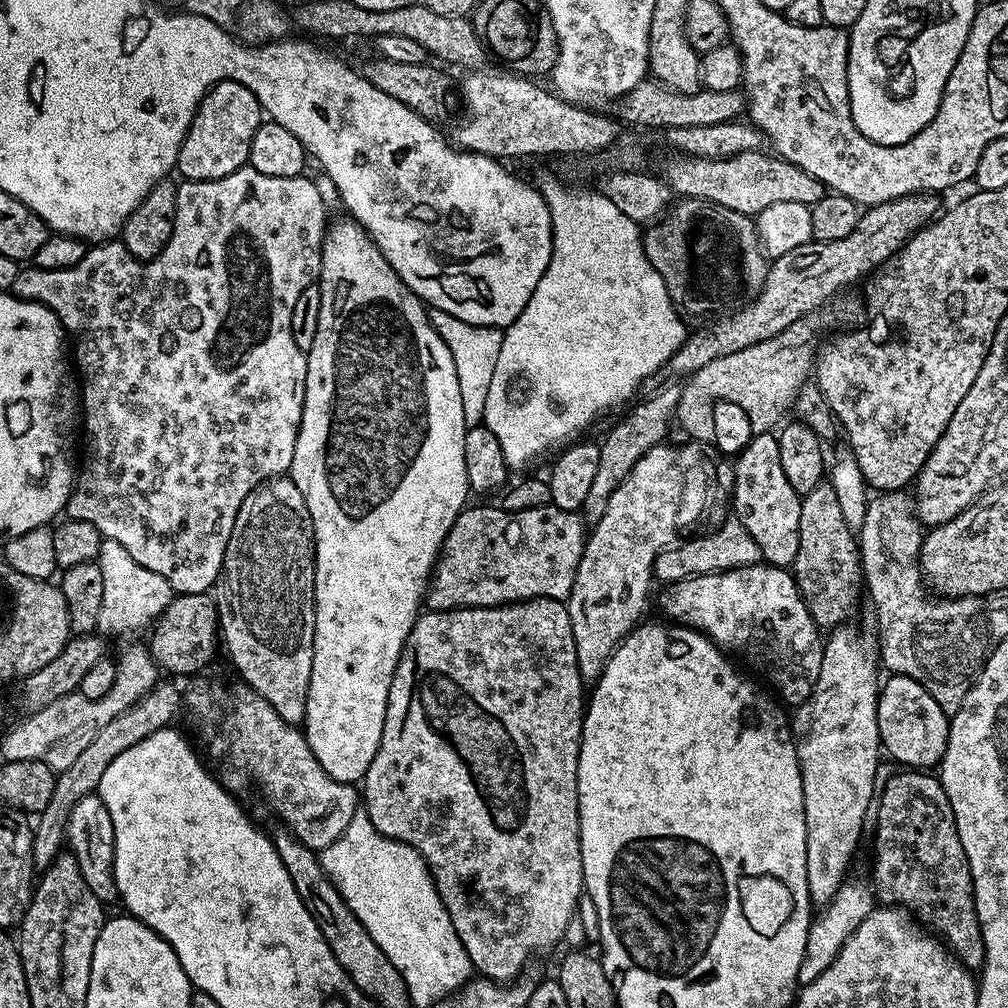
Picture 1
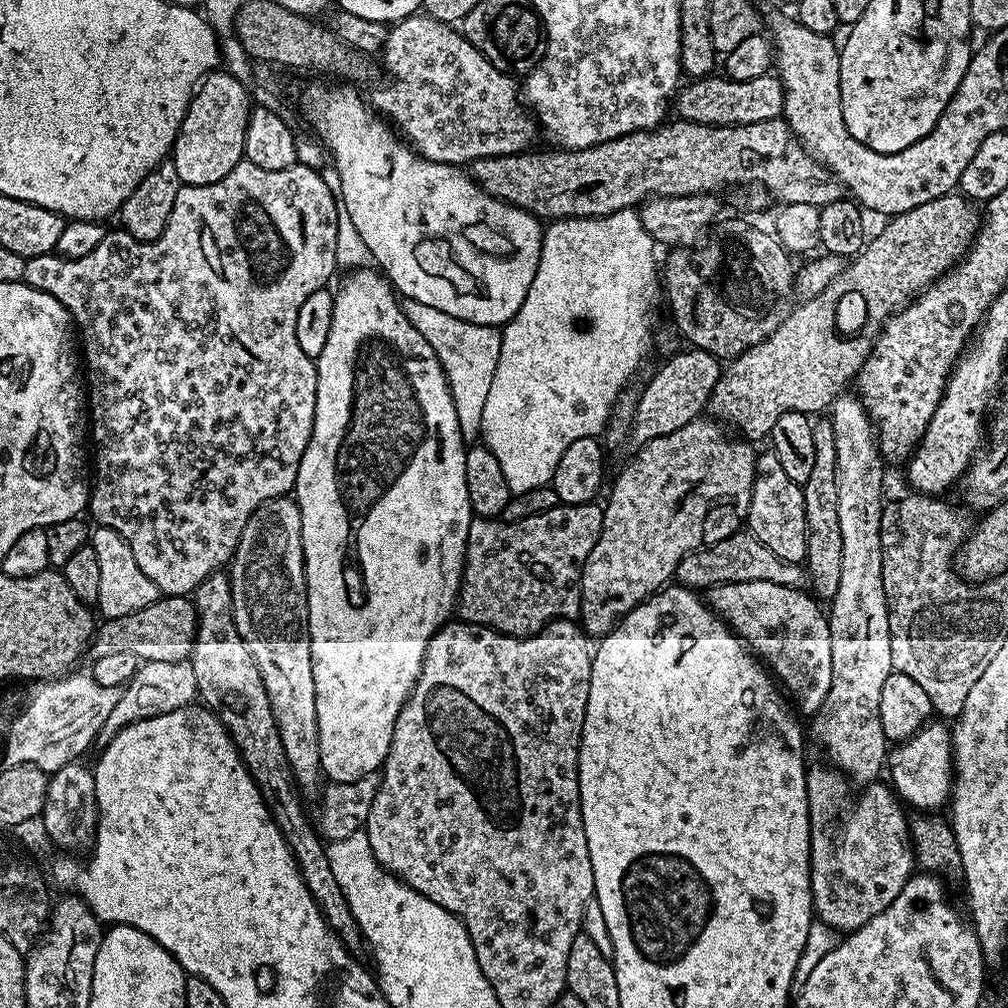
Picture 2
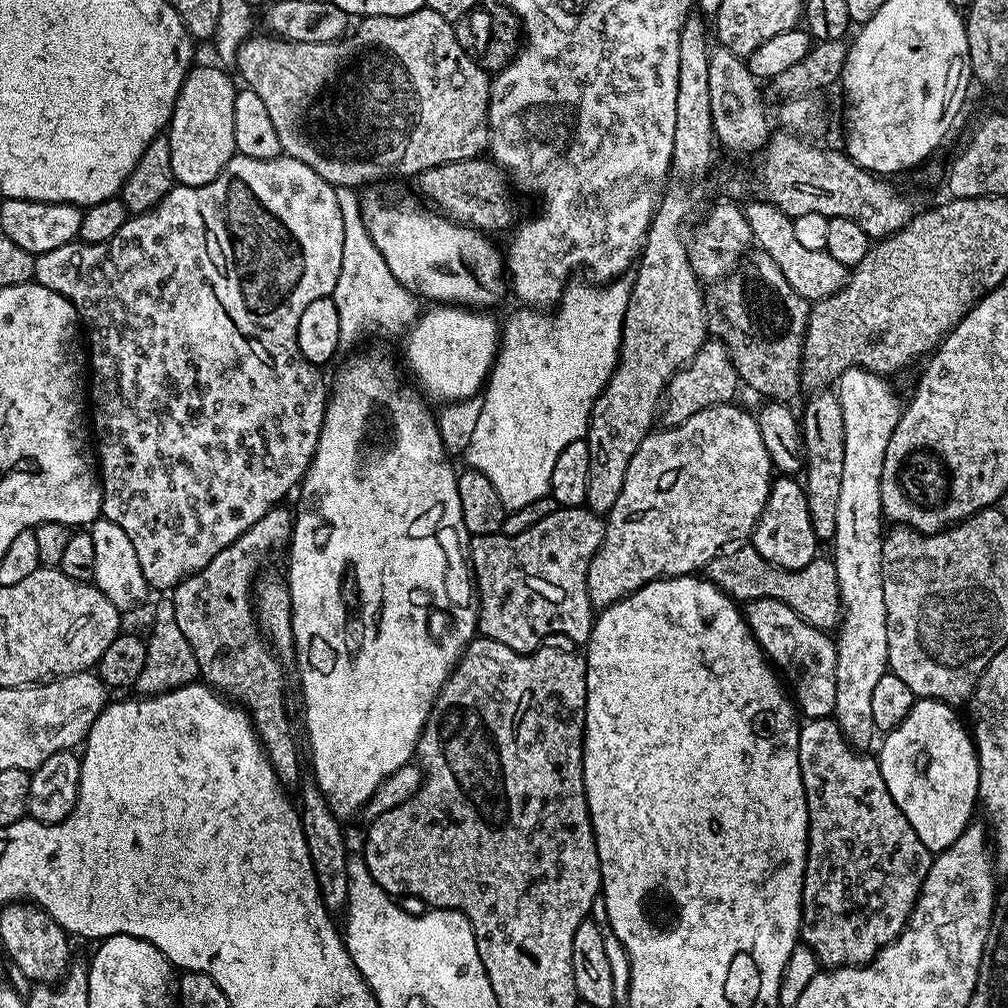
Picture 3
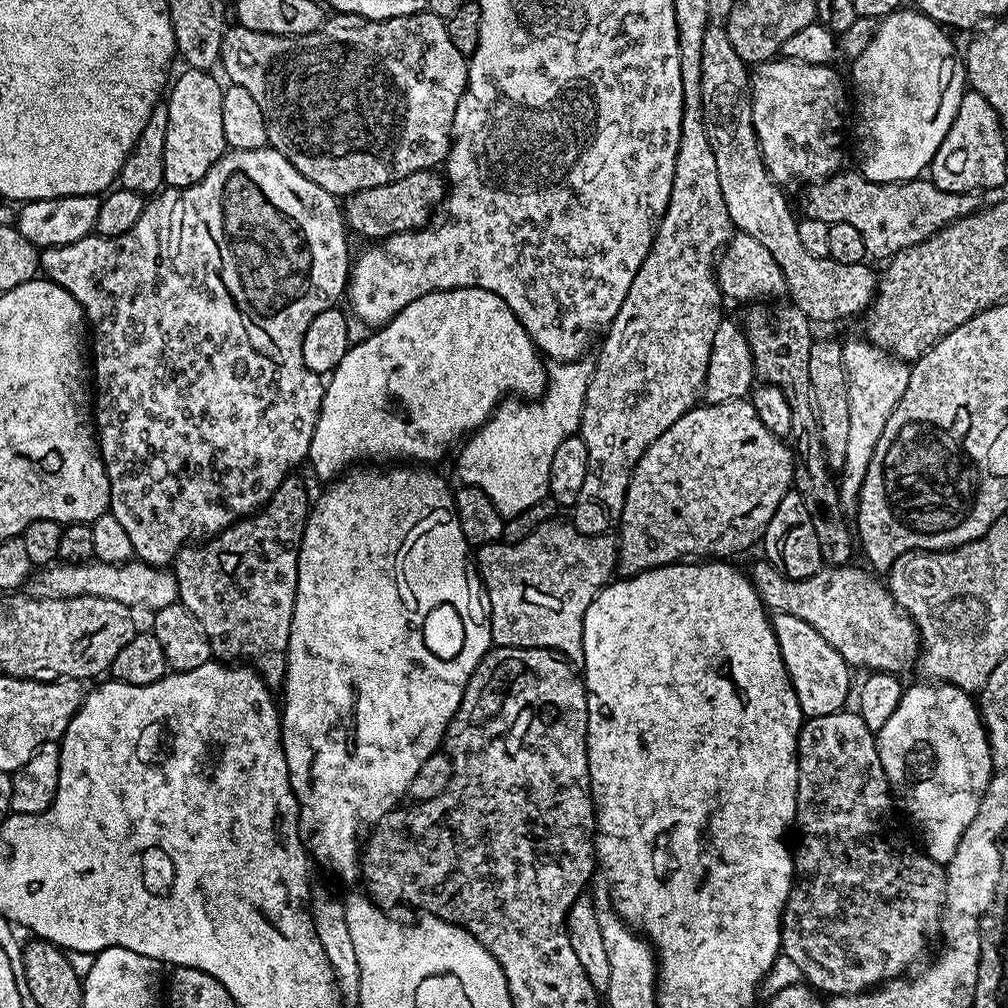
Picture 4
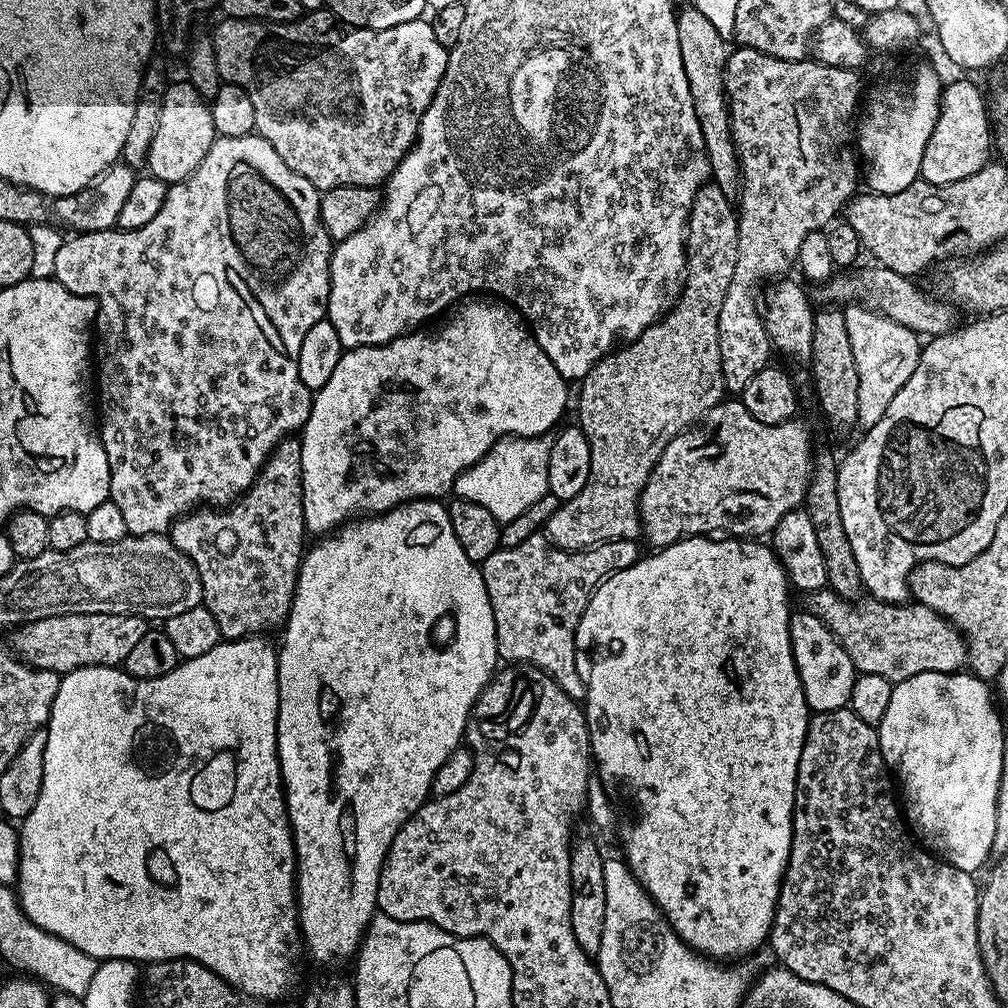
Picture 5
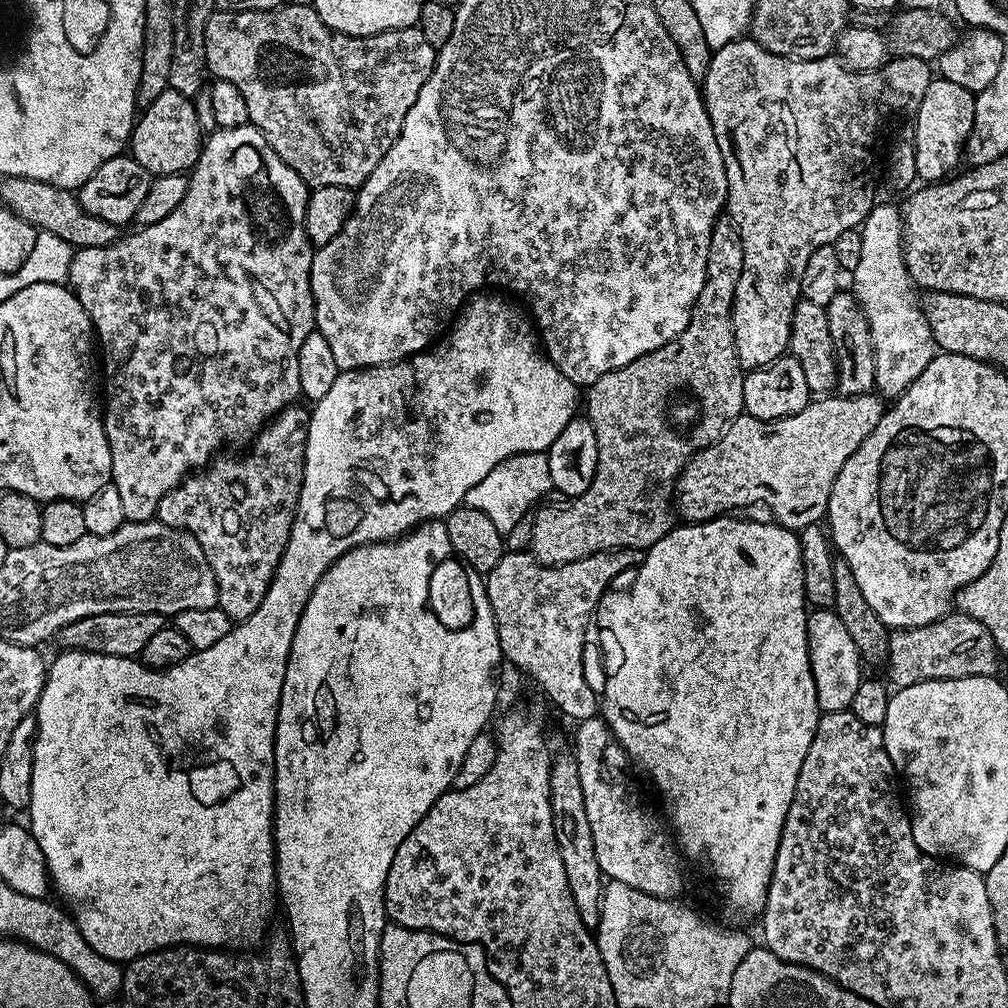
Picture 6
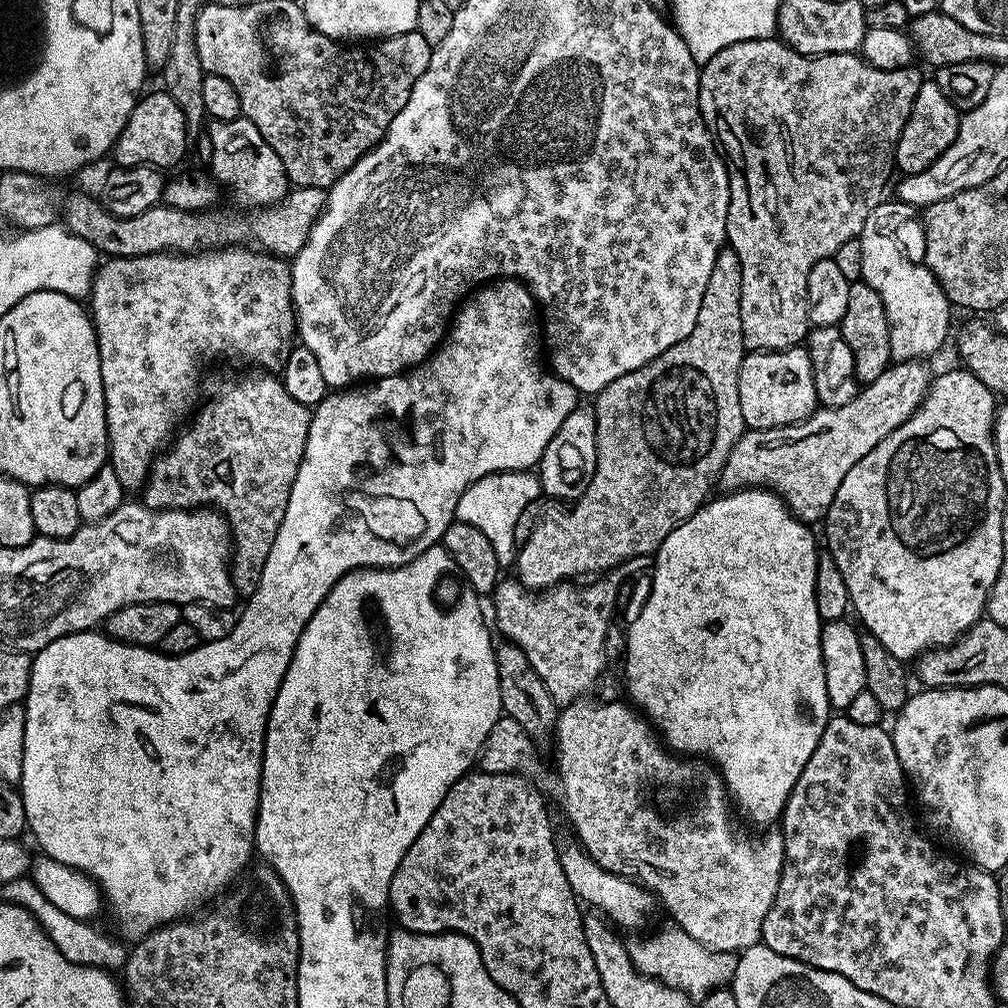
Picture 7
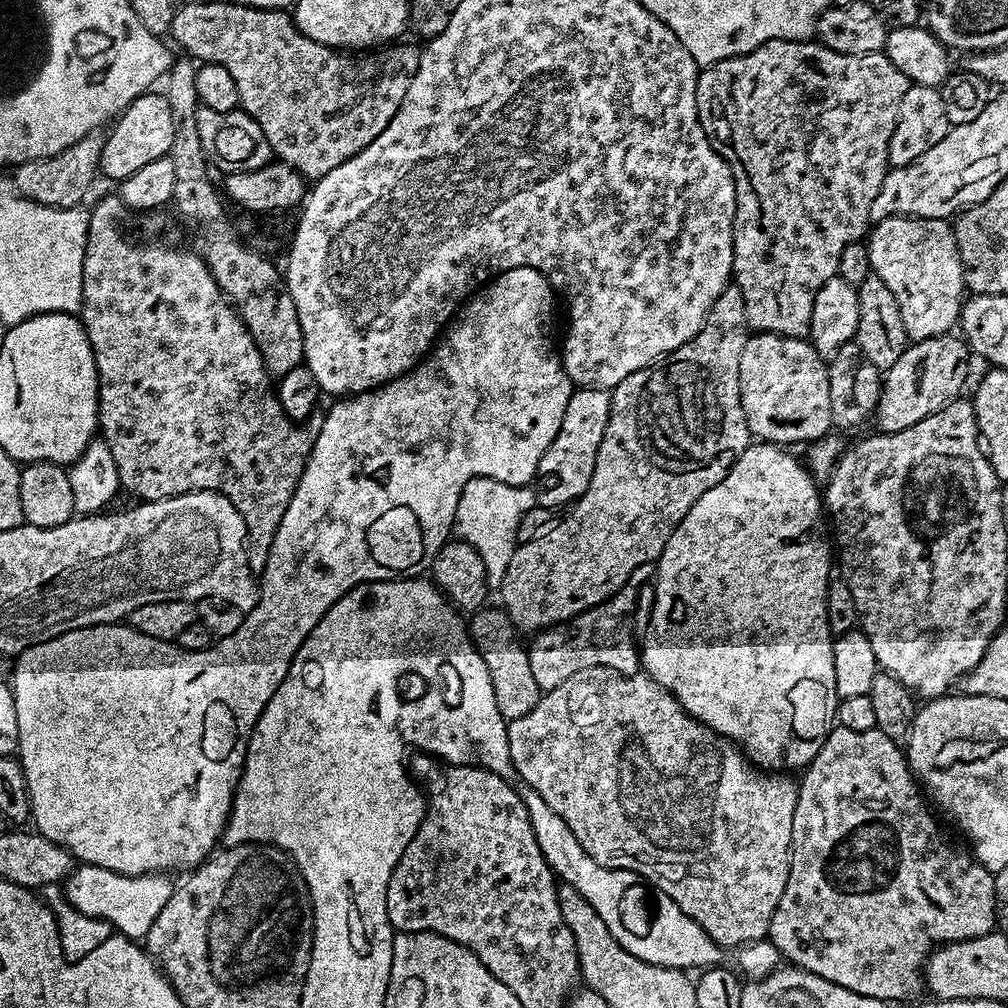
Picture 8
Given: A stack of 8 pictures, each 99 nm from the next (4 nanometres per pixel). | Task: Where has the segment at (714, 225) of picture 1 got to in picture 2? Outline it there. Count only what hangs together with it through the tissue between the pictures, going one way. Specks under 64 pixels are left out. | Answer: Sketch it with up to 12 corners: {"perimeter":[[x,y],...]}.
{"perimeter":[[715,225],[676,246],[662,292],[691,347],[721,362],[793,310],[793,257],[771,231]]}

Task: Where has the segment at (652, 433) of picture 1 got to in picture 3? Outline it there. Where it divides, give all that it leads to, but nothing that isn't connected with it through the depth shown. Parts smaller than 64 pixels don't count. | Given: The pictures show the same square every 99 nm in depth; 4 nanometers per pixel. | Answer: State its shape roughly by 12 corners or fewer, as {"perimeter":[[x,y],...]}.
{"perimeter":[[709,338],[664,390],[671,426],[737,399],[740,375]]}

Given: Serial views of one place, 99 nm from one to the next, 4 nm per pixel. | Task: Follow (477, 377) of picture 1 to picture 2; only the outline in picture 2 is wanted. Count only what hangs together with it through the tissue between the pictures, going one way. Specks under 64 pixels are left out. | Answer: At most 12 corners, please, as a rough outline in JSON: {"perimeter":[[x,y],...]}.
{"perimeter":[[416,300],[406,318],[430,342],[466,442],[481,439],[502,332]]}

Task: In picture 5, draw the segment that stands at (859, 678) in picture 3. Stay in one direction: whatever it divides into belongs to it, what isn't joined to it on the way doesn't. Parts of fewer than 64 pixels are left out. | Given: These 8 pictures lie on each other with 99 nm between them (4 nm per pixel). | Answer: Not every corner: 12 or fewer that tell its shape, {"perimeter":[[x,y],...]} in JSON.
{"perimeter":[[859,302],[843,309],[867,430],[918,366],[922,340]]}

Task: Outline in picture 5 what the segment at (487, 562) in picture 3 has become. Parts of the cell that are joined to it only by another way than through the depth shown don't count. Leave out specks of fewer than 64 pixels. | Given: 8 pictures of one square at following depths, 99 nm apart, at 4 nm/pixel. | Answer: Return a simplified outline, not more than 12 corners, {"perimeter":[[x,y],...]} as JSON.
{"perimeter":[[547,535],[482,565],[504,662],[586,696],[576,631],[635,540],[567,552]]}

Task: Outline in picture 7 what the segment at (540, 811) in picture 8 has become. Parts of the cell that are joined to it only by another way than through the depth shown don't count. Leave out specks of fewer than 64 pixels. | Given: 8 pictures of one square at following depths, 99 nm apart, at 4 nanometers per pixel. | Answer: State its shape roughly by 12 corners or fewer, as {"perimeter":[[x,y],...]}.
{"perimeter":[[575,843],[559,849],[566,882],[617,929],[658,908],[637,881],[607,872]]}

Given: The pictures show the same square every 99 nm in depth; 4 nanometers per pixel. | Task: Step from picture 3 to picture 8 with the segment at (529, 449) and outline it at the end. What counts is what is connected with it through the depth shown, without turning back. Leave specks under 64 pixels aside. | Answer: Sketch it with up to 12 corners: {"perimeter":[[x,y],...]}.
{"perimeter":[[466,482],[454,532],[499,589],[518,547],[531,487]]}

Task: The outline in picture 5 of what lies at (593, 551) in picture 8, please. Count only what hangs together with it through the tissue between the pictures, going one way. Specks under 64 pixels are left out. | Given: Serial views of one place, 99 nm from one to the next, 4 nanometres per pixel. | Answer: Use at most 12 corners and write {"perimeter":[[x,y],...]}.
{"perimeter":[[703,184],[686,275],[580,388],[590,478],[557,548],[641,539],[662,450],[725,399],[740,222]]}

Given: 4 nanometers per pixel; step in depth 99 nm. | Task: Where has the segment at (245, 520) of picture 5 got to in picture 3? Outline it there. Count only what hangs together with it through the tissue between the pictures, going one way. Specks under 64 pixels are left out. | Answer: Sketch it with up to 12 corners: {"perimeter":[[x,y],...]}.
{"perimeter":[[277,506],[171,589],[200,680],[299,785],[281,657],[252,585],[292,539]]}

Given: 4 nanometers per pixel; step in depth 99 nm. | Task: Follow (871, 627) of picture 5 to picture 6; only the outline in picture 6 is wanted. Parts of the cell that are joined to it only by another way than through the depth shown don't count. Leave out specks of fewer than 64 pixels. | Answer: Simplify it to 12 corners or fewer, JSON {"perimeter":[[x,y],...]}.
{"perimeter":[[952,610],[889,635],[893,689],[990,676],[996,643]]}

